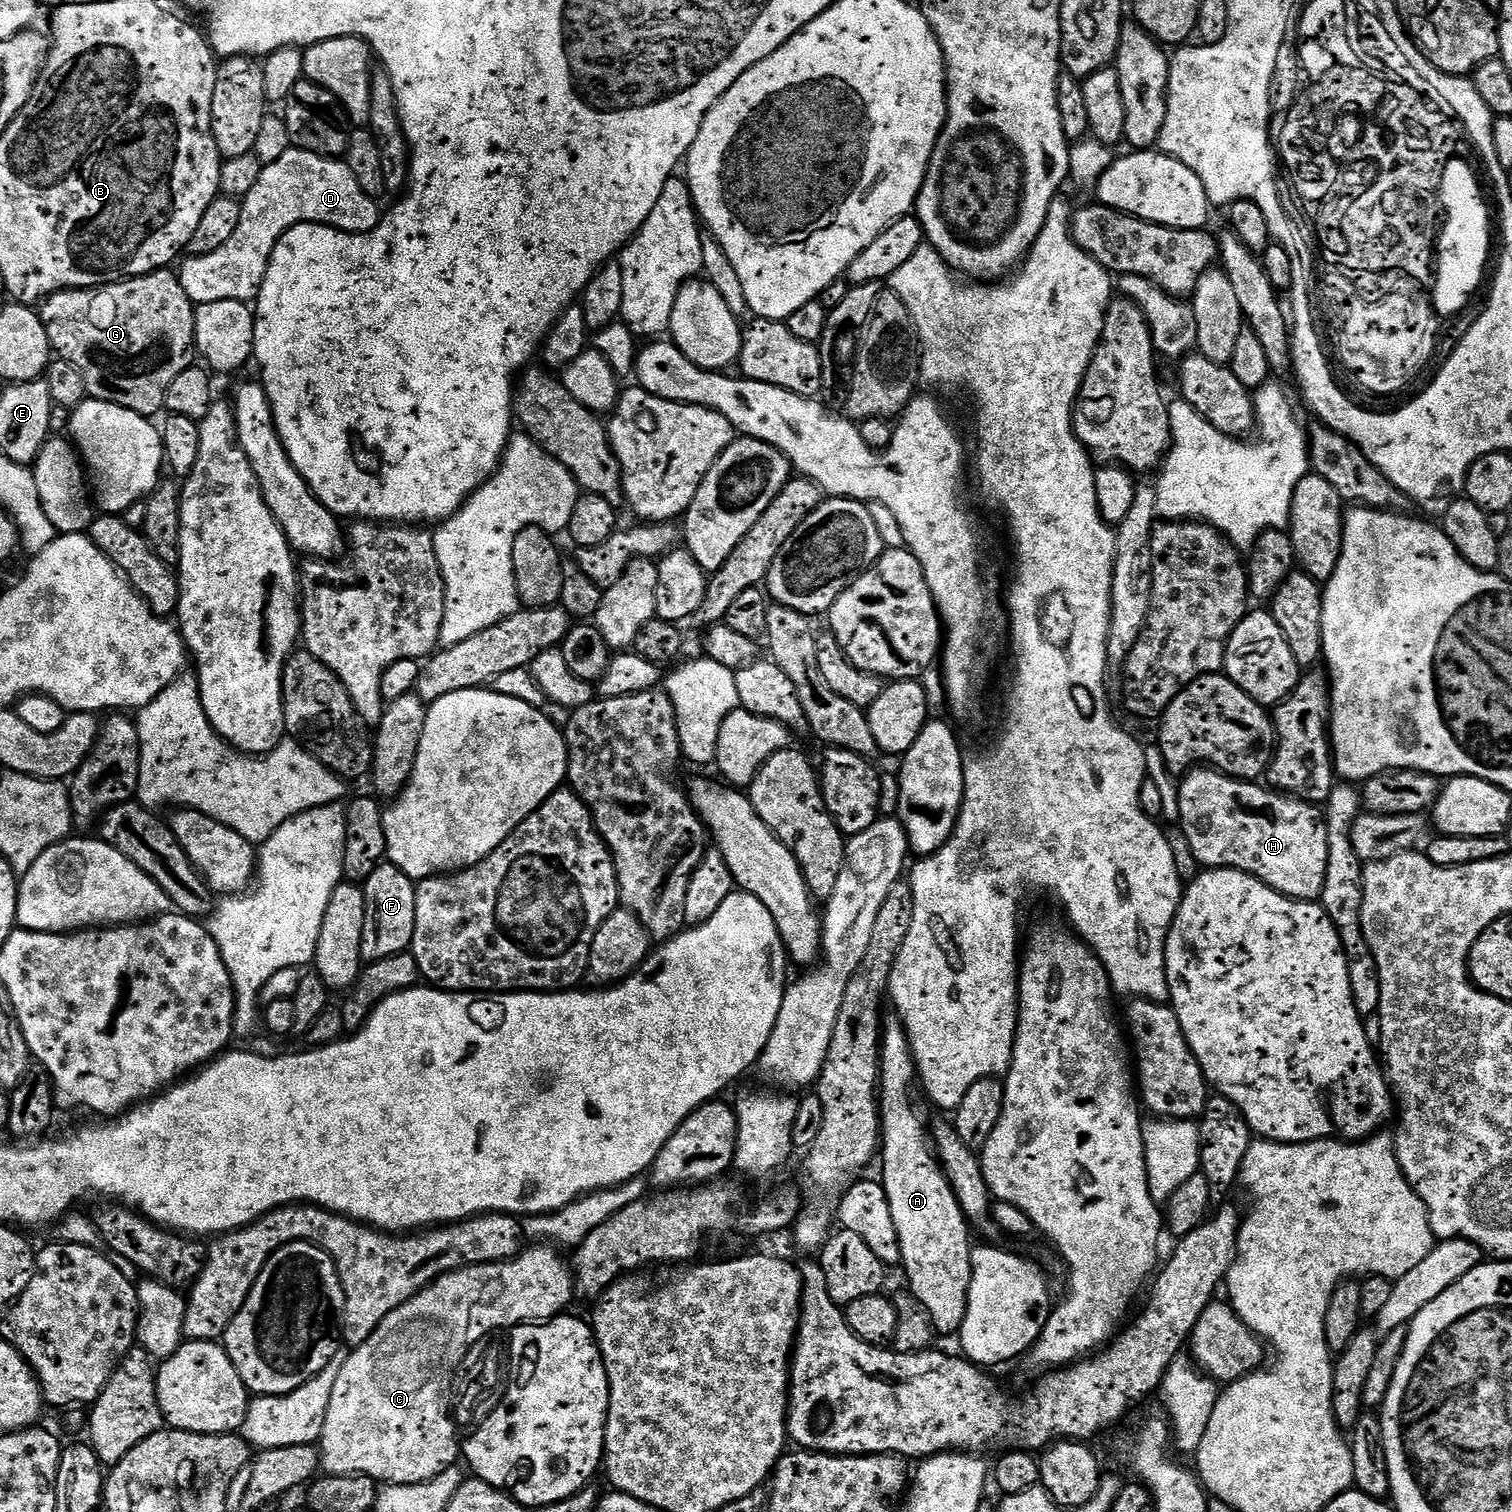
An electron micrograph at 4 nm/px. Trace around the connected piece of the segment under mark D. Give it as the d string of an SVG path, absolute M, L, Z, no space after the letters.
M293 146L286 154L282 154L282 158L278 158L278 162L264 165L254 190L250 190L250 194L243 197L238 230L234 230L230 242L205 256L188 256L185 264L178 268L182 290L186 290L193 305L223 300L255 301L274 246L286 230L299 224L326 224L329 228L339 228L342 232L372 232L379 226L382 215L382 208L376 204L379 203L368 196L362 186L358 186L358 178L350 174L343 159L319 156Z

